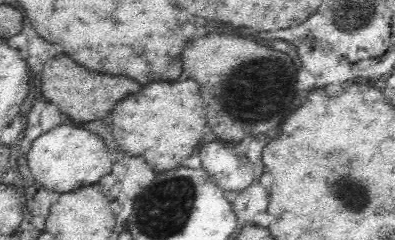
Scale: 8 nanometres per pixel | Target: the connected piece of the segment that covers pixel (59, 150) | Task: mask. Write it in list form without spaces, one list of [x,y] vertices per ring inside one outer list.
[[[60,125],[52,131],[40,135],[33,141],[28,153],[28,167],[42,187],[58,193],[68,193],[99,181],[112,171],[112,161],[108,157],[108,147],[94,133],[78,129],[72,125]]]

